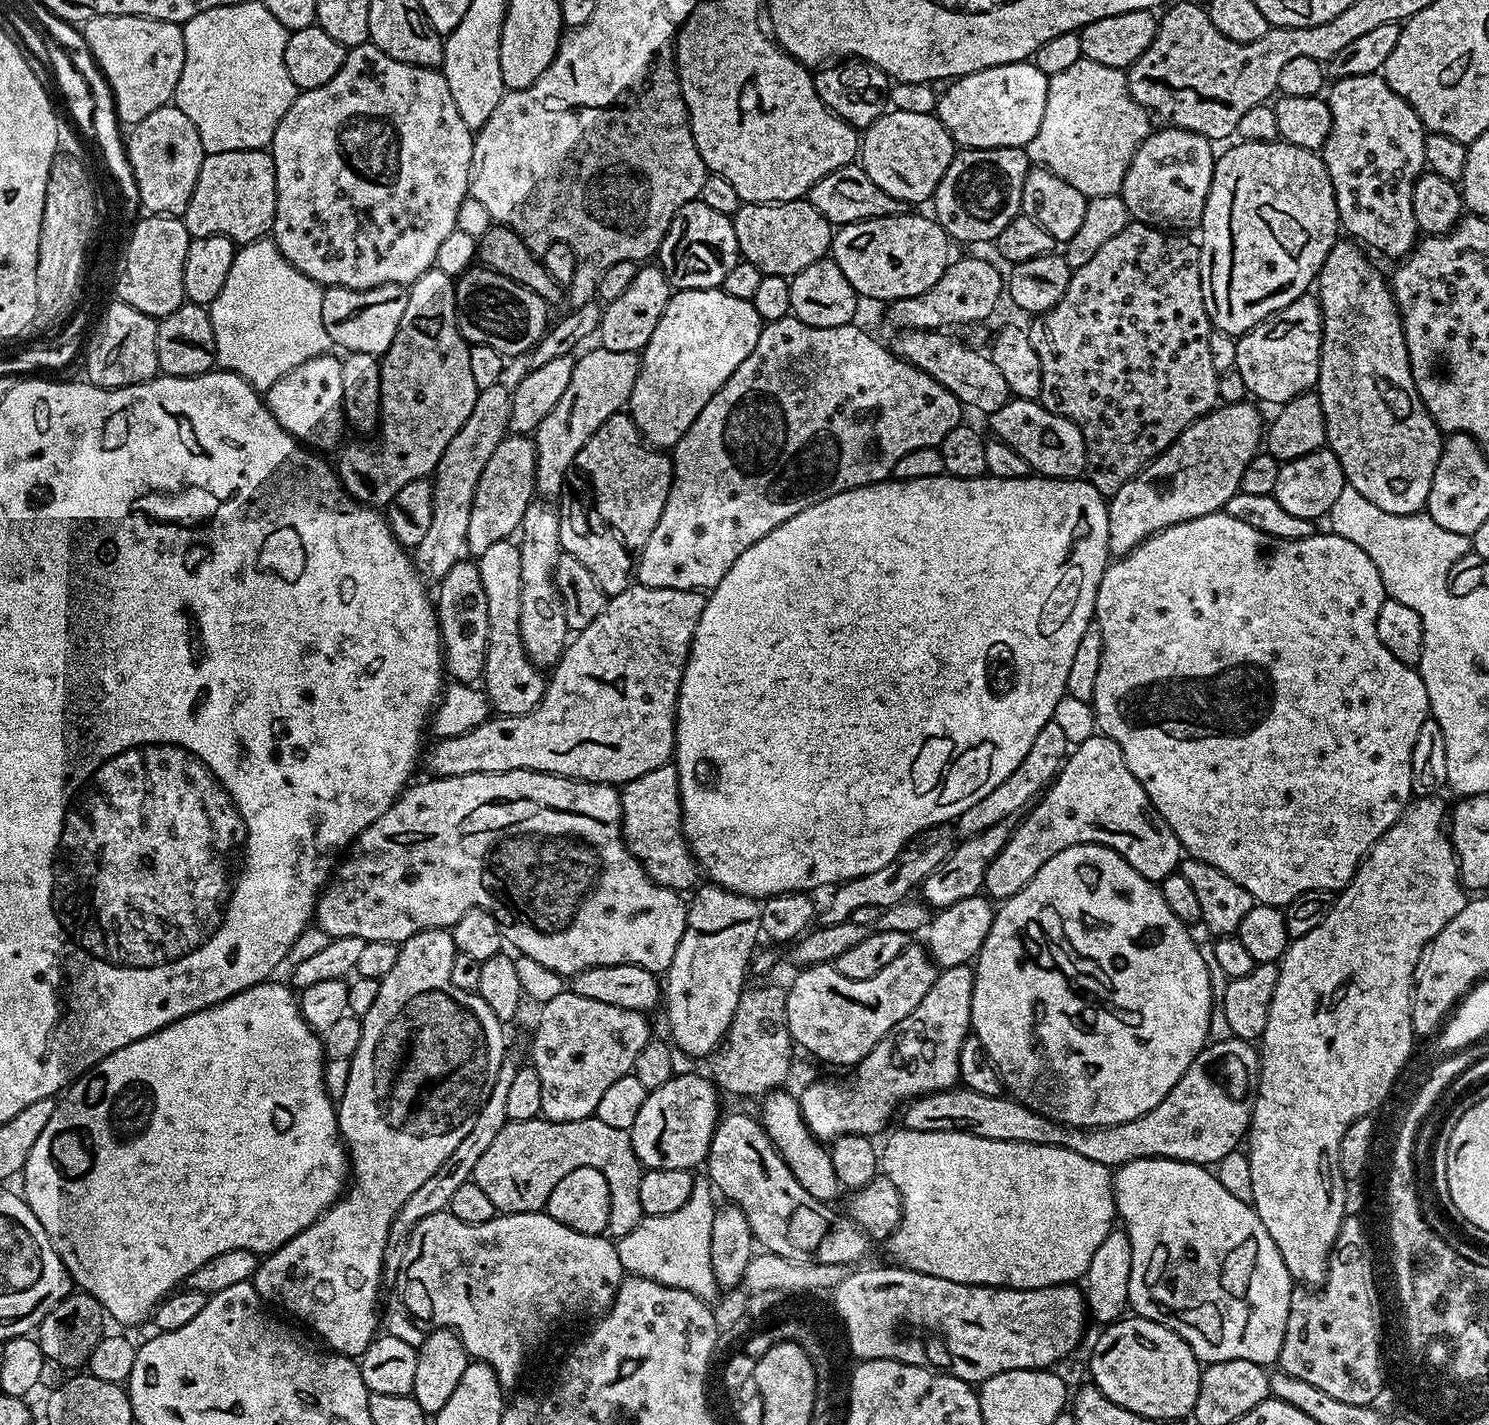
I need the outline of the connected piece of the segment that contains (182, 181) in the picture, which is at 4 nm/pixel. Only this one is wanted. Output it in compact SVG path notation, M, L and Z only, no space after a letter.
M165 106L142 118L129 132L132 133L129 136L127 133L126 151L138 186L141 209L148 214L183 217L206 155L194 122L180 108Z

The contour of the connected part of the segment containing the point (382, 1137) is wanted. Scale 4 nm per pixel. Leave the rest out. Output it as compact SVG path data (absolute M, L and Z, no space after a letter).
M431 928L415 932L409 940L405 940L403 944L399 945L399 950L398 962L394 962L390 974L386 974L379 980L380 989L378 990L378 998L374 998L374 1006L370 1006L370 1010L360 1020L362 1038L358 1042L358 1050L352 1055L350 1061L350 1078L346 1082L346 1094L342 1094L342 1098L338 1101L336 1123L347 1151L350 1153L350 1172L354 1179L347 1191L343 1193L342 1198L337 1200L328 1211L322 1213L310 1227L302 1230L302 1234L298 1234L293 1240L286 1242L277 1252L267 1253L261 1259L260 1265L256 1267L256 1274L250 1281L256 1287L256 1292L260 1295L261 1300L269 1305L277 1304L278 1307L285 1308L290 1315L297 1316L302 1323L309 1324L329 1344L325 1345L333 1353L353 1358L363 1356L364 1351L371 1346L378 1335L376 1299L380 1296L380 1288L382 1289L386 1234L390 1230L393 1218L396 1217L397 1210L402 1206L402 1202L406 1202L406 1198L410 1198L410 1194L414 1194L414 1190L418 1190L418 1186L422 1186L422 1182L426 1182L426 1178L430 1178L430 1174L434 1174L434 1170L438 1170L438 1166L442 1166L442 1162L446 1162L446 1158L450 1158L454 1146L458 1146L458 1142L462 1142L462 1138L466 1138L470 1126L474 1126L474 1118L478 1118L478 1110L482 1110L486 1098L490 1098L490 1094L494 1090L494 1082L498 1078L498 1070L506 1059L506 1052L504 1052L505 1025L490 1010L490 1006L486 1006L486 1002L482 1002L480 995L475 992L458 990L452 985L450 970L454 966L454 958L458 953L451 931L447 928Z

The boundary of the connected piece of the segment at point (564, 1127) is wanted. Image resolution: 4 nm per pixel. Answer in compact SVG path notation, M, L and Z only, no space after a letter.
M591 1115L585 1120L571 1120L570 1122L554 1122L537 1118L534 1120L513 1120L504 1125L504 1129L494 1138L486 1154L478 1158L478 1166L474 1166L473 1182L482 1186L484 1193L494 1202L497 1213L507 1214L509 1212L539 1212L547 1209L548 1199L554 1191L554 1186L570 1174L570 1170L579 1168L593 1168L606 1178L606 1186L610 1186L612 1195L612 1213L608 1219L610 1232L613 1237L619 1238L630 1234L634 1226L643 1220L645 1215L642 1210L641 1187L645 1169L640 1159L634 1154L632 1145L632 1133L626 1128L615 1128L606 1126L596 1115Z

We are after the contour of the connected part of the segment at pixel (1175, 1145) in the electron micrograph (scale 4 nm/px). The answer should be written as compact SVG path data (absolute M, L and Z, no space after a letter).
M1233 1038L1209 1043L1197 1054L1194 1062L1190 1062L1190 1066L1184 1071L1184 1077L1172 1087L1170 1094L1166 1094L1166 1098L1162 1098L1162 1102L1154 1106L1154 1110L1130 1122L1106 1128L1070 1128L1030 1110L1025 1104L1020 1104L1007 1095L978 1094L969 1088L957 1086L947 1088L945 1092L929 1092L926 1096L917 1096L915 1100L907 1101L903 1109L905 1112L902 1124L904 1128L919 1132L965 1132L978 1138L994 1138L998 1142L1049 1144L1074 1150L1074 1154L1082 1154L1082 1158L1090 1158L1090 1162L1102 1162L1113 1170L1119 1169L1121 1164L1129 1164L1135 1160L1185 1160L1187 1164L1213 1166L1219 1160L1226 1159L1239 1144L1241 1147L1242 1141L1247 1137L1252 1123L1252 1105L1259 1074L1260 1053L1257 1045Z

